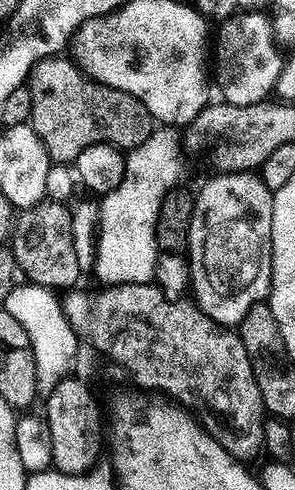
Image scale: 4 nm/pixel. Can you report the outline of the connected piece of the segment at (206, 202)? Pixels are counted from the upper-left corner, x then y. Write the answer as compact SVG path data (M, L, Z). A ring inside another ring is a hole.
M252 171L217 173L198 190L193 205L187 262L192 302L207 317L222 327L236 328L257 303L268 300L273 289L273 246L271 245L271 217L273 192L263 185L260 174Z

